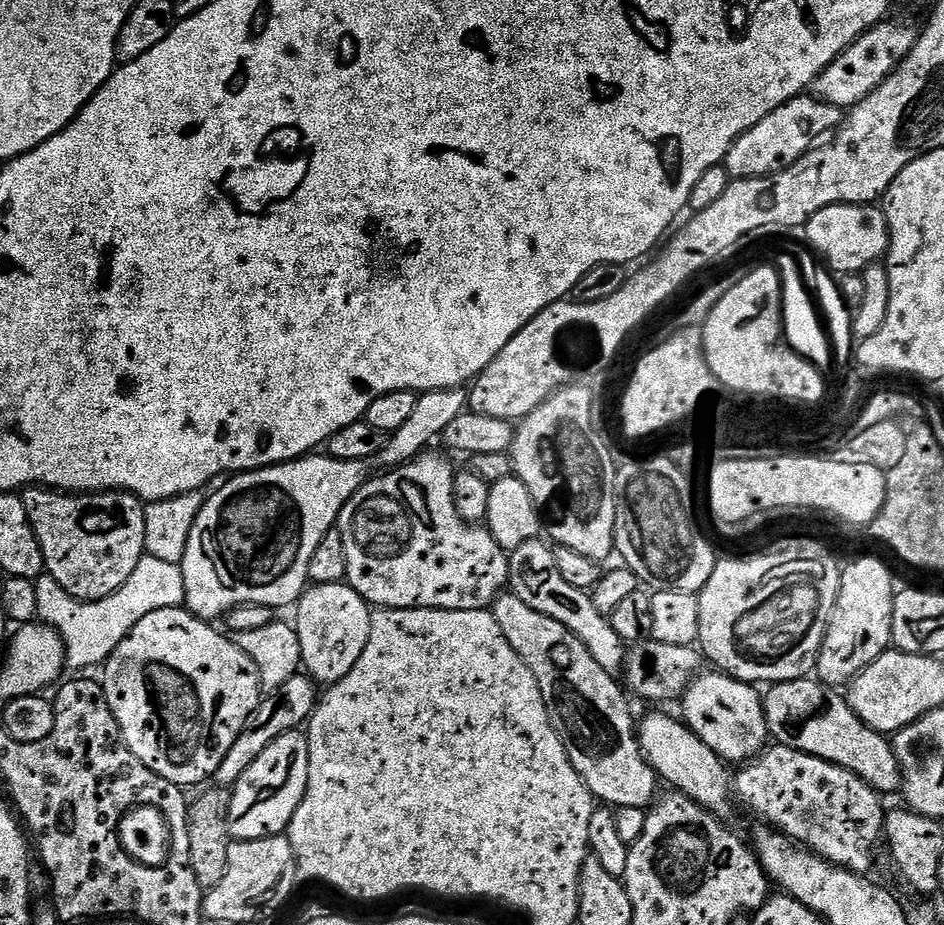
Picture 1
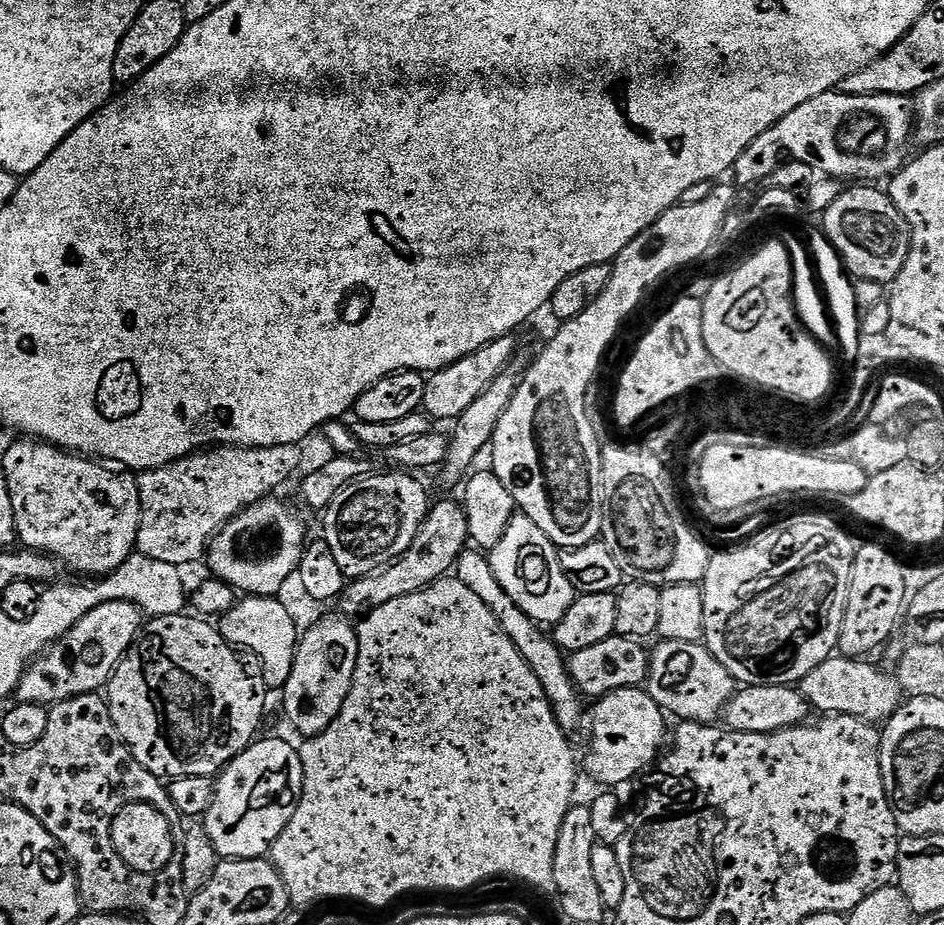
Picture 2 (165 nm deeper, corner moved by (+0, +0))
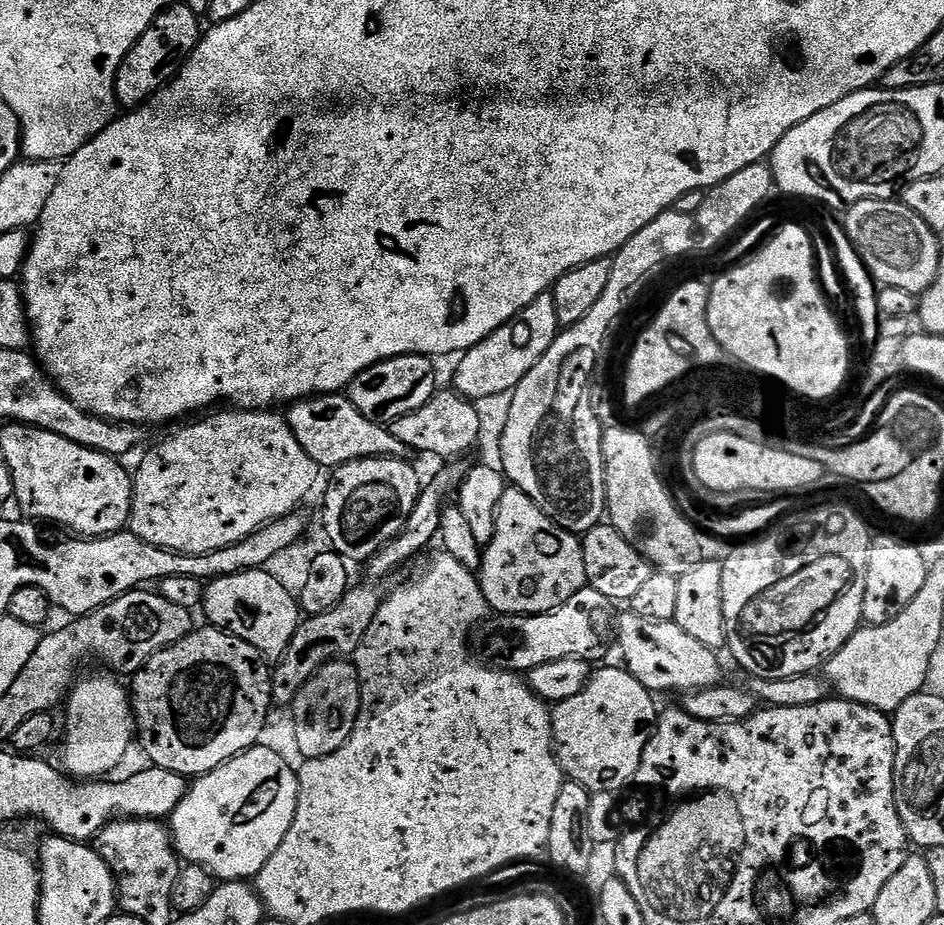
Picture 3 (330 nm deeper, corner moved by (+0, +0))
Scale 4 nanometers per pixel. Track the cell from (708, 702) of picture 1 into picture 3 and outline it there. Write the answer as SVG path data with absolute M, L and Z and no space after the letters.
M630 610L625 611L625 616L623 613L618 620L618 652L619 648L621 654L624 655L623 667L627 668L628 673L638 678L638 682L642 682L642 686L646 686L653 694L697 692L699 688L714 688L722 680L720 660L716 657L719 655L713 649L702 646L702 642L690 638L690 634L686 634L686 630L682 630L674 622L654 622L650 618L638 618L638 614Z

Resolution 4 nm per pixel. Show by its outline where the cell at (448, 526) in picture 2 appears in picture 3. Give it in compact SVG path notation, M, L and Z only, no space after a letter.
M363 582L349 587L347 594L334 606L334 610L326 610L326 614L309 616L296 629L294 638L286 646L286 650L275 661L272 673L272 702L273 705L290 706L296 701L296 696L314 678L314 674L331 660L343 660L351 657L358 650L366 630L370 630L370 622L374 622L374 614L378 614L380 603L385 598L383 591L376 589L372 582Z

